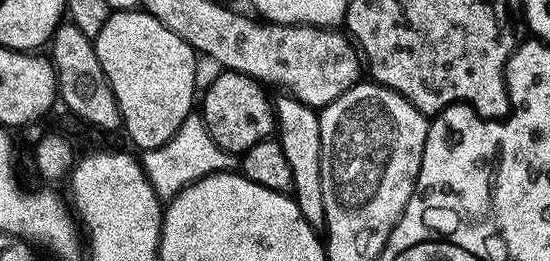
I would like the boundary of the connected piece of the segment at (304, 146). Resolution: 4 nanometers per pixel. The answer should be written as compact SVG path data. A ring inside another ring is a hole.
M291 97L275 100L278 120L278 140L290 163L295 185L294 198L302 209L302 217L311 227L320 229L326 224L326 197L322 193L322 125L320 116L313 108Z

